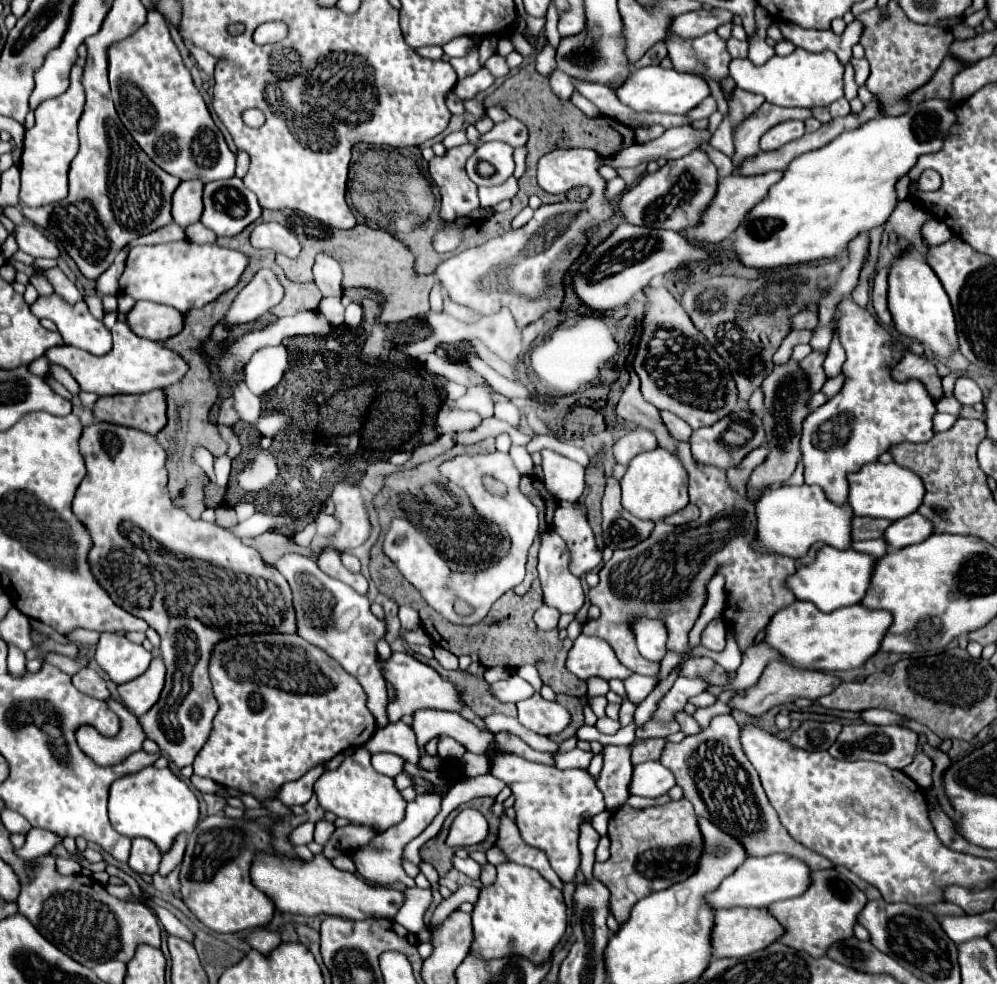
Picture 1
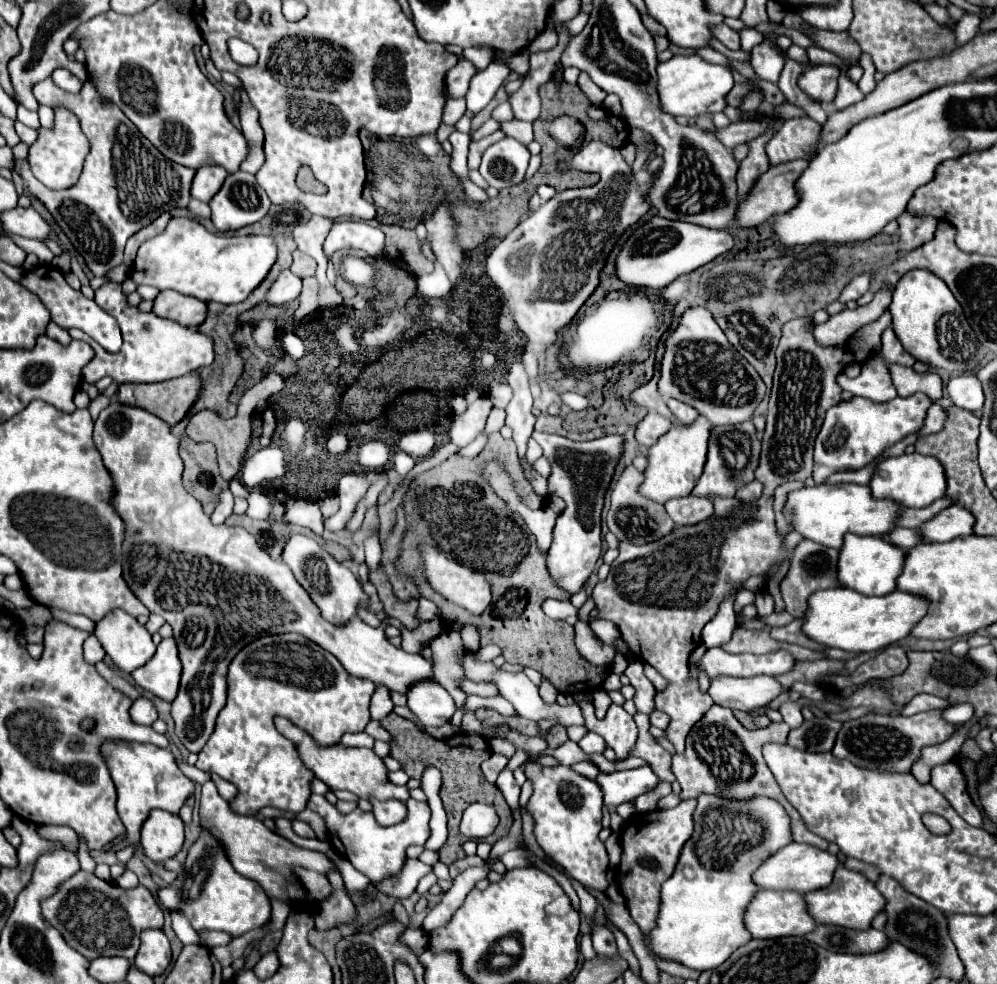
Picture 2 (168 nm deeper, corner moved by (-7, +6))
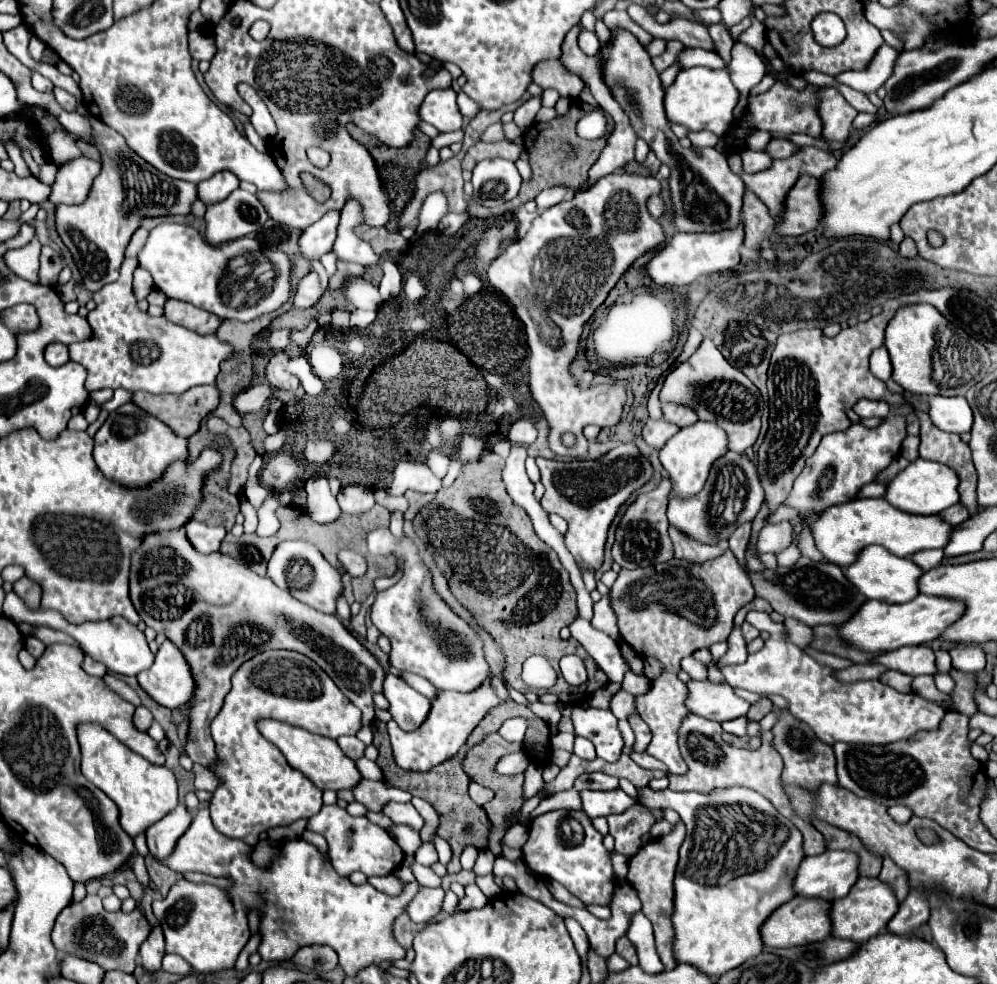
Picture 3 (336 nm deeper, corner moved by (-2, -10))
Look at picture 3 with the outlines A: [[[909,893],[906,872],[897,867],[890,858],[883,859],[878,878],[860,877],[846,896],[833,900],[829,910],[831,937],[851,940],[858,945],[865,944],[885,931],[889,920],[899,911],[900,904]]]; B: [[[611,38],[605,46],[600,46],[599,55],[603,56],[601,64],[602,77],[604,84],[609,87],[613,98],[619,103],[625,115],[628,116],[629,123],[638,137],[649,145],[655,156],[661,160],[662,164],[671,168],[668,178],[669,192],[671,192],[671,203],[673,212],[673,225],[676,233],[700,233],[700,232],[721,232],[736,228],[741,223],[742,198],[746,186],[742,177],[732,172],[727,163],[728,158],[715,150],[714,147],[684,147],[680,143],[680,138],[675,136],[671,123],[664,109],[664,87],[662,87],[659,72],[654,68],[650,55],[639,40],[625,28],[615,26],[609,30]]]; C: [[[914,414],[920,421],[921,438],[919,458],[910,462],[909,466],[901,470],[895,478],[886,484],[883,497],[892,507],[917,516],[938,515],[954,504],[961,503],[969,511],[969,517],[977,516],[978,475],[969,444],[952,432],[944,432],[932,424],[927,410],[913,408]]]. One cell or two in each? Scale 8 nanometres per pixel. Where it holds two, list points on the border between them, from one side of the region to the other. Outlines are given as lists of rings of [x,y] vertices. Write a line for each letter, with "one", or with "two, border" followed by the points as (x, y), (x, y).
A: two, border (877, 878), (890, 888), (899, 905)
B: one
C: two, border (919, 458), (946, 464), (956, 474), (958, 478), (957, 493), (959, 502)

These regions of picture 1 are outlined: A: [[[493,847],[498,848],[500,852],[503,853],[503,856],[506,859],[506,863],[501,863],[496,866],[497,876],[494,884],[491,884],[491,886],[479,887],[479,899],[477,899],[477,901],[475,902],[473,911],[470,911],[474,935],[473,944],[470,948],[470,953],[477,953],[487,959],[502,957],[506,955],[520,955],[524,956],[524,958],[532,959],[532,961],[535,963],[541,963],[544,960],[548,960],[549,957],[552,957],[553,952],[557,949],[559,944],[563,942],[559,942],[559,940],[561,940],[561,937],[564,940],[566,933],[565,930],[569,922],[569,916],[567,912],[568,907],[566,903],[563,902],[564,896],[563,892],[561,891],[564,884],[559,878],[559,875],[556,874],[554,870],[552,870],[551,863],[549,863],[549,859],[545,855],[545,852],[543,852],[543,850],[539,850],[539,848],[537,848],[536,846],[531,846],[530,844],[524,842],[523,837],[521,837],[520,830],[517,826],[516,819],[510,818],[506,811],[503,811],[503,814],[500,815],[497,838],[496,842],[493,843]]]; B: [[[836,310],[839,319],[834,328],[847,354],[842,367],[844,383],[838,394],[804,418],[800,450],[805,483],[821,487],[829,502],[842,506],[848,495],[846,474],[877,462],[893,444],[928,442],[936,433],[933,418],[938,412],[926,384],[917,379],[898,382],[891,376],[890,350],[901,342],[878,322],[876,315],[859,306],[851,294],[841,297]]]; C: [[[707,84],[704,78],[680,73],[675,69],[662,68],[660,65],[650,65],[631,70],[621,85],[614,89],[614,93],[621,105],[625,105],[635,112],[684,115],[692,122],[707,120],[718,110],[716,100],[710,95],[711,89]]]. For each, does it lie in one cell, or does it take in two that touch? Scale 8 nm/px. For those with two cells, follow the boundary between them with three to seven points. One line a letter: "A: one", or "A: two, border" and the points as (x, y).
A: two, border (506, 862), (528, 865), (560, 889)
B: one
C: two, border (710, 95), (689, 109), (684, 115)

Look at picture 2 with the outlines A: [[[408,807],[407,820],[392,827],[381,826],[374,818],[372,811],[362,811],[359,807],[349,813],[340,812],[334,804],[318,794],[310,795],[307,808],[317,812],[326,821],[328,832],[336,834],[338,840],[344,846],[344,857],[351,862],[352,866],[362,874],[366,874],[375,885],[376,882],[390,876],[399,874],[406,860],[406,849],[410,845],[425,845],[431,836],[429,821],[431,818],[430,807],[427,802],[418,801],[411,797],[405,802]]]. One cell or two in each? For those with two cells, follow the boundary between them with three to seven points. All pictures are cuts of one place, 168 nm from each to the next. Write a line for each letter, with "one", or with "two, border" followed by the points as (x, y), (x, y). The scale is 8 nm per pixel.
A: one

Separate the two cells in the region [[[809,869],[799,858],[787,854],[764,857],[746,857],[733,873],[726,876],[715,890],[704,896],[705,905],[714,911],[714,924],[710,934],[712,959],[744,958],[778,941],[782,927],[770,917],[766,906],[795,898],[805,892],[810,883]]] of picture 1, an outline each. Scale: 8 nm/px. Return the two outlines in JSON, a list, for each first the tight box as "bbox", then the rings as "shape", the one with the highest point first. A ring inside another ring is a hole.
[{"bbox":[703,854,811,911],"shape":[[[787,854],[746,857],[741,866],[726,876],[715,890],[707,892],[703,900],[713,911],[736,907],[766,908],[775,902],[795,898],[805,892],[810,883],[811,872],[799,858],[789,857]]]},{"bbox":[710,908,782,959],"shape":[[[741,908],[714,911],[714,924],[710,934],[712,959],[744,958],[753,955],[766,946],[778,941],[782,927],[775,918],[770,917],[766,908]]]}]

